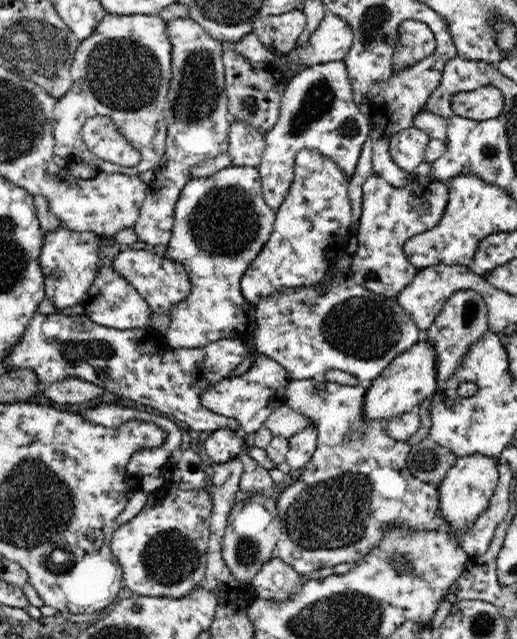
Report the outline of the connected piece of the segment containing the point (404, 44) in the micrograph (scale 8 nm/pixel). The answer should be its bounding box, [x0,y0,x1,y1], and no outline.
[392,20,435,73]

